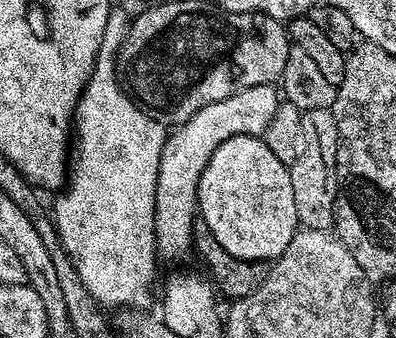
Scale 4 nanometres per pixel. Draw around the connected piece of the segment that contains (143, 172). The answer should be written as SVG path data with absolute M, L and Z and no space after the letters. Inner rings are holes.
M108 24L107 32L99 38L99 53L94 57L94 67L91 77L87 80L87 86L83 89L83 94L79 100L79 105L75 109L75 119L73 122L73 164L69 169L69 180L65 186L65 191L58 194L55 201L55 211L53 210L53 220L56 231L59 233L63 249L68 253L75 264L78 275L82 283L92 293L92 296L103 307L108 305L123 305L119 307L139 307L147 297L147 292L151 289L151 284L155 281L155 261L157 262L157 250L155 248L155 196L157 195L157 171L161 167L161 151L165 147L169 133L164 126L155 121L149 115L145 115L131 102L130 97L123 92L123 87L119 83L119 75L115 72L115 58L119 56L119 48L127 34L127 25Z

